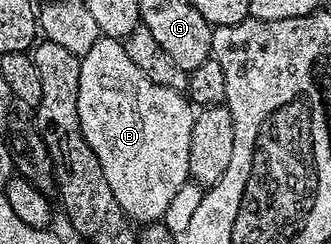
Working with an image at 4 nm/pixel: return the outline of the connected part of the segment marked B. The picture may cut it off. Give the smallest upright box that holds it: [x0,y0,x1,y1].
[79,36,194,222]

